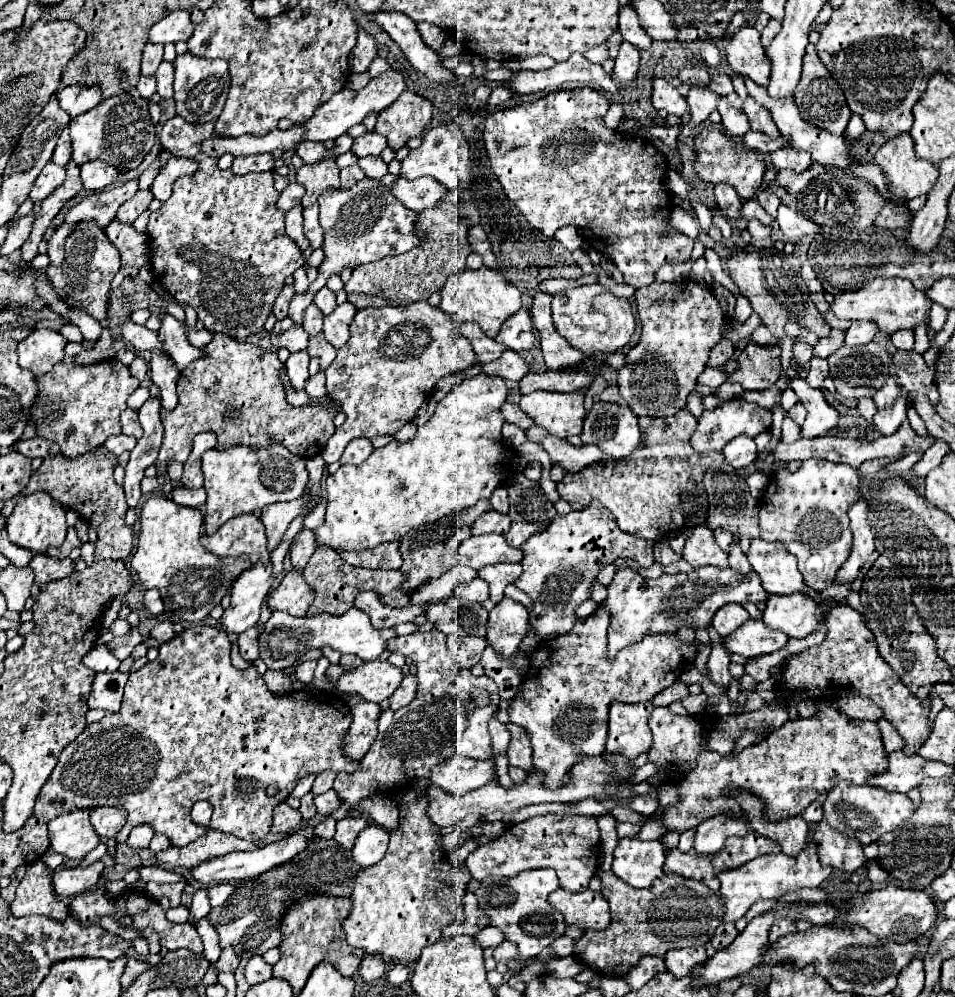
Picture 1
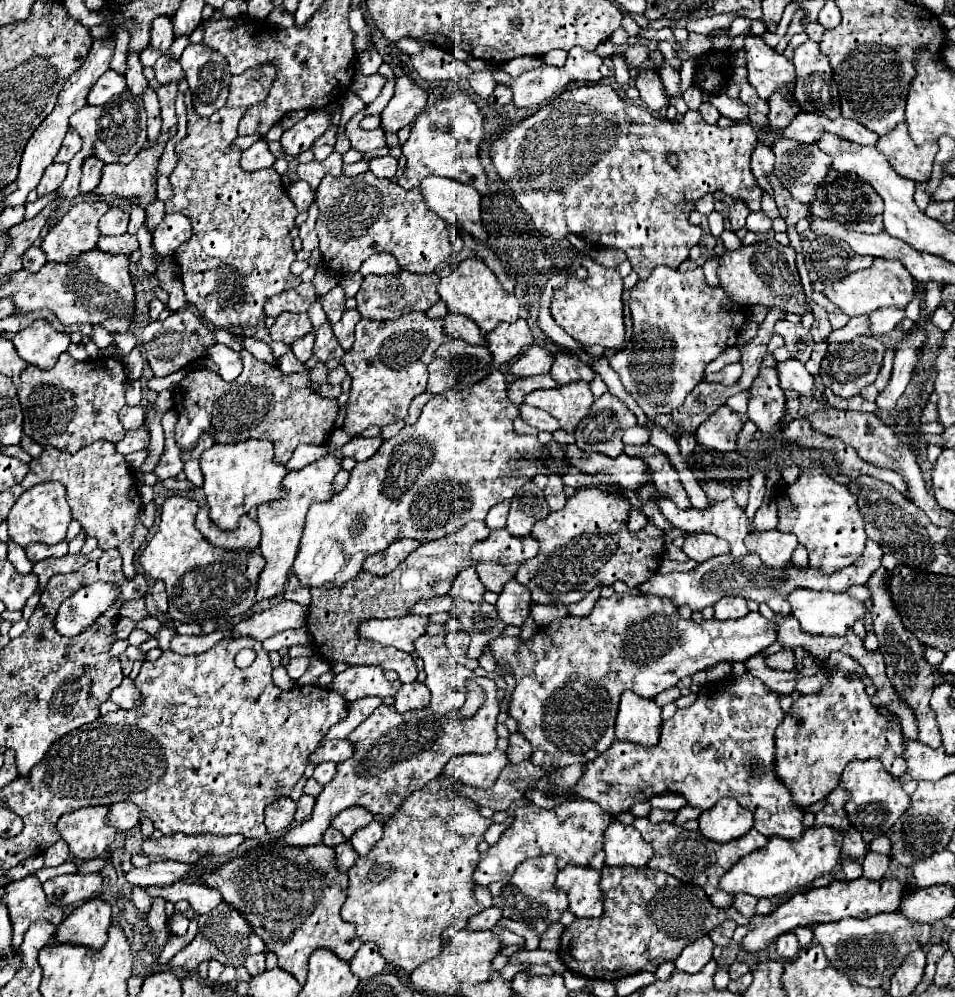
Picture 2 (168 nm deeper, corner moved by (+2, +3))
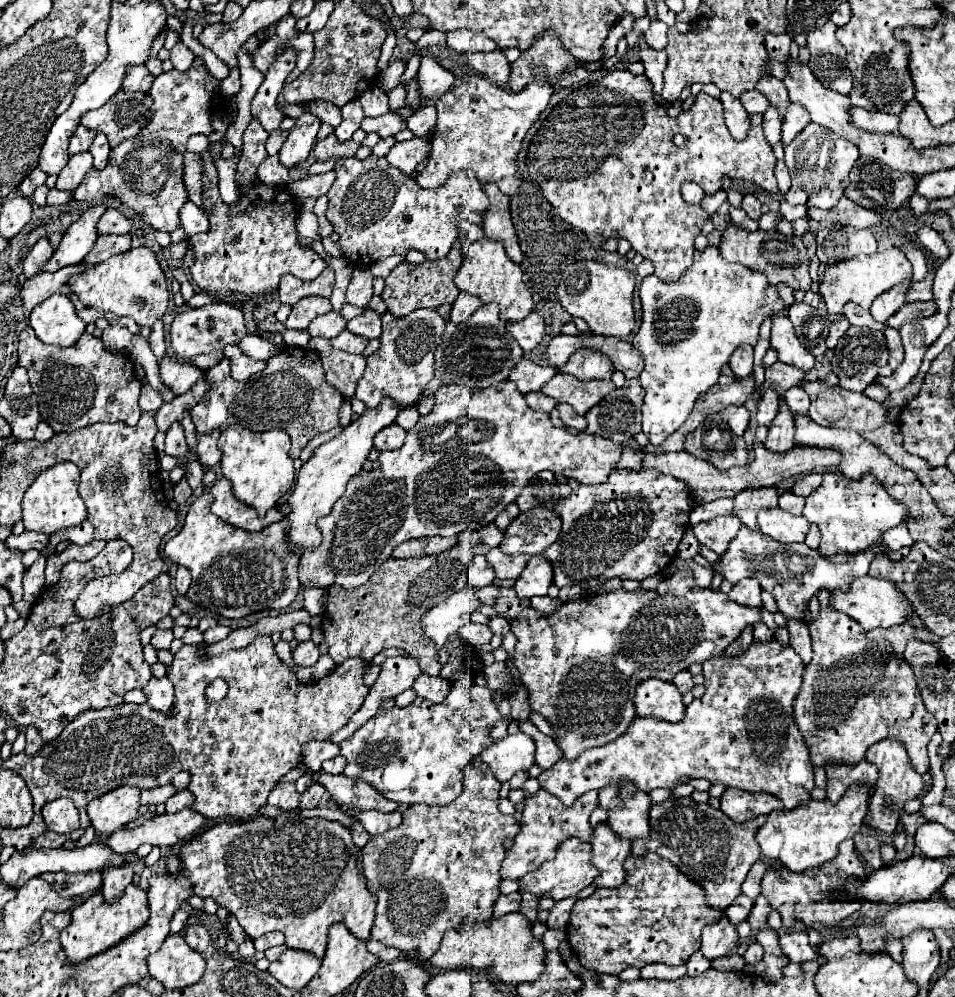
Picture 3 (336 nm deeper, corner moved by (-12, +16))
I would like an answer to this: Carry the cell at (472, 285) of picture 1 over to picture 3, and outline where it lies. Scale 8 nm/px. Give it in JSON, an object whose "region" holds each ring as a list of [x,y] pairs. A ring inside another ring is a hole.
{"region":[[[488,238],[472,242],[470,254],[464,256],[454,282],[462,292],[476,294],[484,304],[498,304],[502,320],[506,320],[506,322],[522,320],[534,310],[532,292],[526,288],[526,284],[522,280],[522,270],[516,262],[512,262],[508,258],[508,254],[504,252],[504,246],[500,242],[494,242]]]}

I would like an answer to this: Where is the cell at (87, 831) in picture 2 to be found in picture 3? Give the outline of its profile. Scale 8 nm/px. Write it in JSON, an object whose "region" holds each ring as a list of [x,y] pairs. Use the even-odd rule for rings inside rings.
{"region":[[[120,786],[106,792],[104,796],[94,798],[86,812],[90,824],[96,830],[96,836],[110,836],[118,828],[124,828],[136,818],[140,808],[140,790],[134,786]]]}

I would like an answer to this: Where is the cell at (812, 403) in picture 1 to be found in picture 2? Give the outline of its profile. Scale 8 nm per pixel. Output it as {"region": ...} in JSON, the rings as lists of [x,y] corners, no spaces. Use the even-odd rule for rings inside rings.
{"region":[[[788,359],[776,365],[778,371],[778,379],[780,379],[780,387],[782,389],[794,389],[798,393],[810,393],[814,383],[812,383],[812,375],[806,371],[806,367],[800,361]]]}

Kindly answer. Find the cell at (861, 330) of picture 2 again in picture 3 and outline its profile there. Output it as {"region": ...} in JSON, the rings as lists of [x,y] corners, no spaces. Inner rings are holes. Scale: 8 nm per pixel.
{"region":[[[898,284],[898,286],[890,288],[890,292],[880,294],[870,308],[870,314],[874,316],[874,320],[884,324],[904,304],[904,294],[908,288],[910,288],[910,284]]]}

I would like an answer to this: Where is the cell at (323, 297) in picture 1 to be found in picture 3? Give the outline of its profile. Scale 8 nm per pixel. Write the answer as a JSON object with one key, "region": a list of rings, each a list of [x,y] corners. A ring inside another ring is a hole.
{"region":[[[354,268],[346,290],[346,302],[352,306],[366,308],[368,298],[372,298],[372,274],[368,268]]]}

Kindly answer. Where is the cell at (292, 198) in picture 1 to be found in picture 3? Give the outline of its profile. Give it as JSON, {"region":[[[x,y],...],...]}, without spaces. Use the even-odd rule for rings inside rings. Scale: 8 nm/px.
{"region":[[[334,170],[326,172],[326,174],[316,174],[316,176],[298,180],[294,184],[288,184],[288,192],[294,194],[298,200],[302,200],[302,198],[318,198],[318,196],[324,196],[330,190],[330,186],[334,184],[334,178],[336,178]]]}

